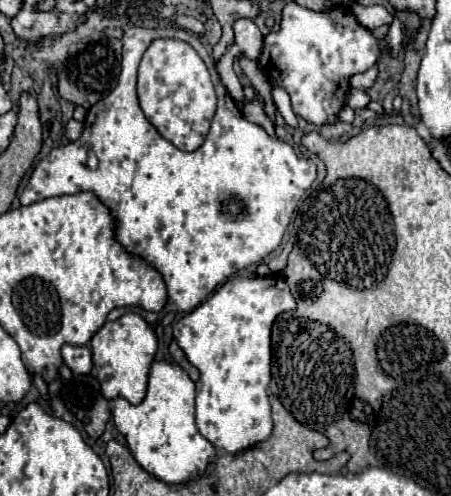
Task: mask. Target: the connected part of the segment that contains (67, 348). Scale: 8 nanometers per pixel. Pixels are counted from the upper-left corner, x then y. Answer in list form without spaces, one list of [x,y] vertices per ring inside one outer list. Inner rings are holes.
[[[64,344],[62,346],[62,358],[64,358],[64,364],[74,374],[88,374],[92,368],[92,352],[88,346]]]

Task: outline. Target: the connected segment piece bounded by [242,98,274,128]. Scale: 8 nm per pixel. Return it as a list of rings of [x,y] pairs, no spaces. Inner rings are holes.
[[[254,98],[254,100],[246,102],[246,104],[244,104],[242,114],[244,114],[244,118],[248,118],[250,122],[260,124],[262,128],[274,128],[272,120],[270,120],[270,118],[268,118],[268,114],[264,112],[264,102],[262,102],[260,98]]]

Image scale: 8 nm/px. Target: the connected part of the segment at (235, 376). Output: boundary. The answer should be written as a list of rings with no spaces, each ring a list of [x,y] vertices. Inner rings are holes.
[[[234,276],[226,280],[212,296],[198,308],[188,312],[176,326],[174,338],[188,362],[198,368],[200,380],[196,382],[196,426],[200,434],[216,448],[228,454],[246,450],[258,442],[264,442],[272,434],[272,416],[268,404],[270,384],[270,332],[278,314],[294,310],[296,298],[292,296],[284,276]]]

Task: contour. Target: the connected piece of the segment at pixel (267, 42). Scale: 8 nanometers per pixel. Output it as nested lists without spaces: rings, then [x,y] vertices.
[[[288,2],[282,10],[282,22],[278,32],[270,32],[264,38],[264,48],[258,58],[262,72],[266,78],[276,80],[286,88],[292,98],[292,108],[298,116],[302,116],[310,124],[326,124],[336,122],[336,114],[344,104],[344,96],[348,92],[348,80],[356,72],[366,72],[378,60],[378,42],[370,30],[360,26],[352,12],[344,6],[336,6],[332,12],[318,14],[308,8],[300,8],[296,2]]]

